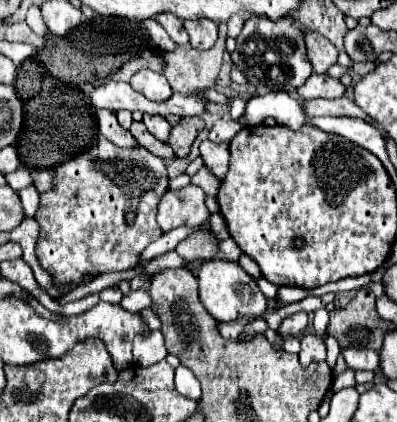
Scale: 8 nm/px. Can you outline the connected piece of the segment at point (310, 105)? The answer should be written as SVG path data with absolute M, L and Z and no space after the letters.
M339 97L339 99L313 99L311 101L302 101L303 108L309 117L363 117L367 123L377 125L375 121L371 121L371 117L357 107L351 99L347 97Z

